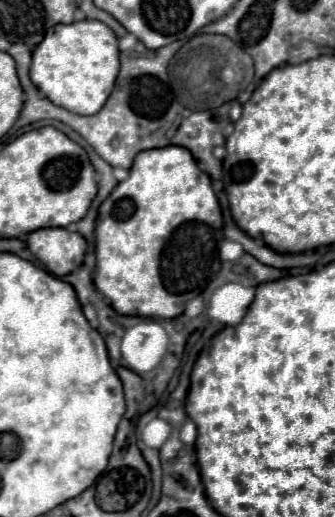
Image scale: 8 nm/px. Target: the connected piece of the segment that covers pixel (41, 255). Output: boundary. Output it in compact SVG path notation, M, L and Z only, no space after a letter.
M63 227L33 231L27 237L27 247L47 267L47 271L57 277L77 269L85 255L85 239Z

